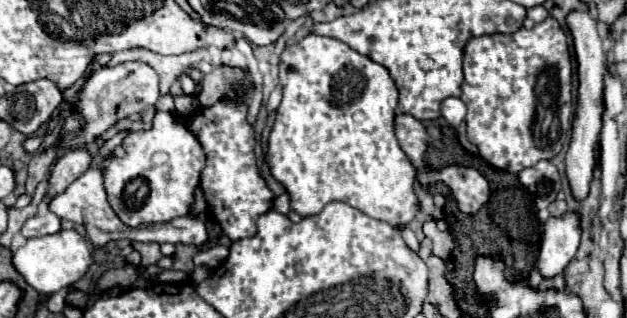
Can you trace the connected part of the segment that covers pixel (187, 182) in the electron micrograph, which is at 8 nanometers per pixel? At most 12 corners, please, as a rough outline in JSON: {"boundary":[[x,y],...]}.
{"boundary":[[157,112],[105,168],[127,226],[187,216],[205,152]]}

